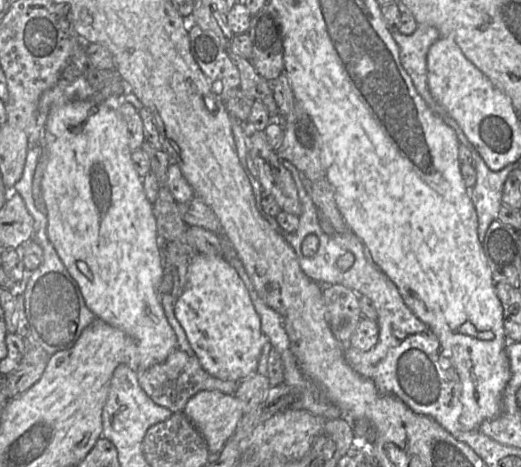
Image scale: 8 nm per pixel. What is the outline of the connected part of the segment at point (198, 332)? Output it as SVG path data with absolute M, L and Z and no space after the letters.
M196 254L191 259L185 290L175 303L175 316L201 366L210 375L221 380L242 381L258 373L266 336L244 282L223 257Z

